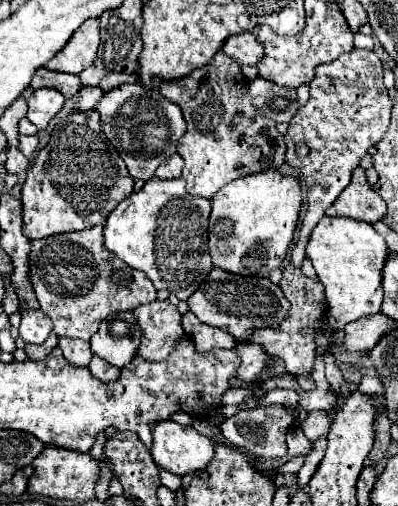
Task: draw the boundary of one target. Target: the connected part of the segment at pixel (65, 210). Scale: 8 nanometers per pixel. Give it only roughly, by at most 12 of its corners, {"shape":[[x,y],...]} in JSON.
{"shape":[[95,110],[61,118],[21,188],[23,234],[105,224],[133,192]]}

